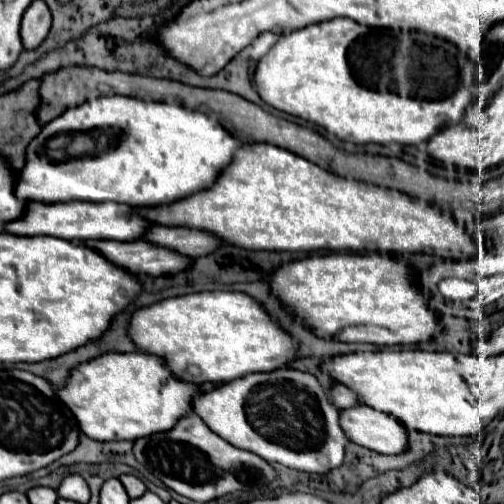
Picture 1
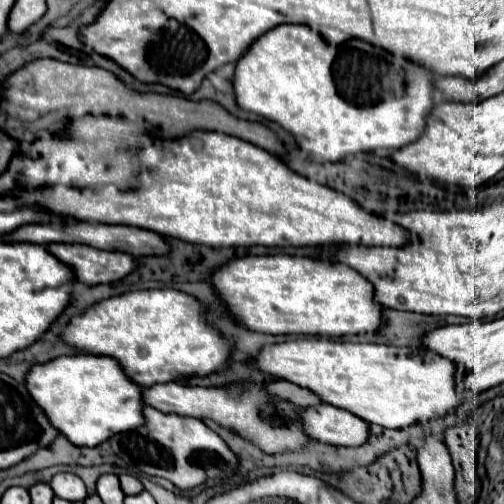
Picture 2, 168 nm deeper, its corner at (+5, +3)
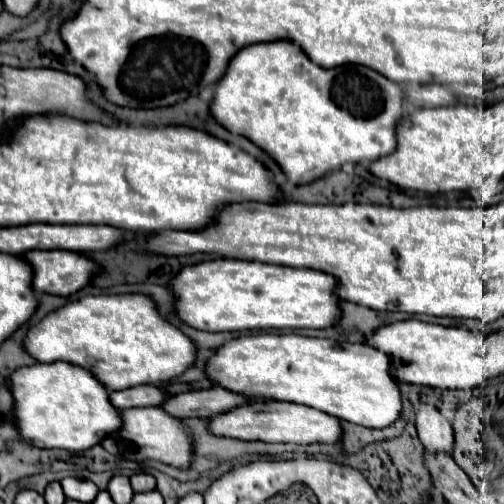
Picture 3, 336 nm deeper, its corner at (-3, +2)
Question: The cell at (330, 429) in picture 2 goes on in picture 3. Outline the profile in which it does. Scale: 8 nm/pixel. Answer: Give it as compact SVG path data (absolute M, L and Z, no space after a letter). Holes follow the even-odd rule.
M270 402L270 404L244 404L228 414L210 418L210 430L220 436L230 436L238 440L262 440L262 442L294 442L294 444L336 444L340 442L344 430L336 416L308 408L294 402Z

